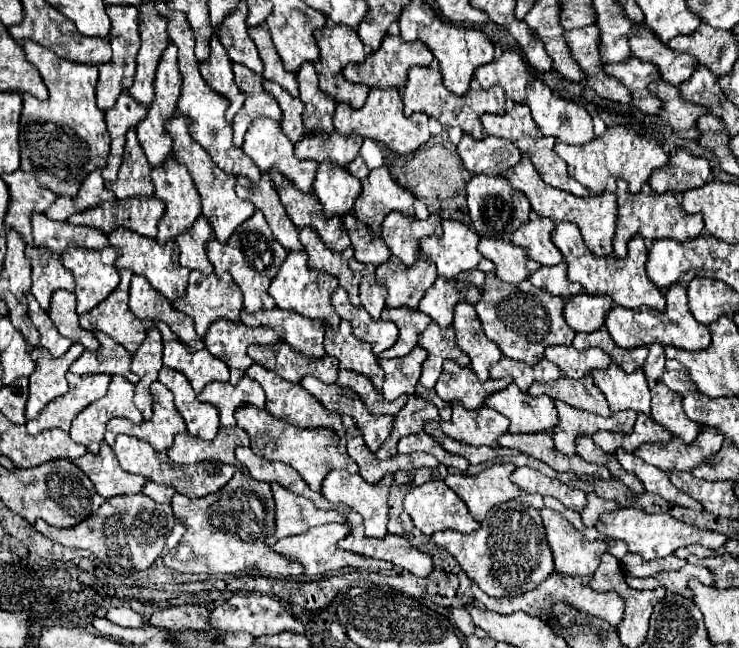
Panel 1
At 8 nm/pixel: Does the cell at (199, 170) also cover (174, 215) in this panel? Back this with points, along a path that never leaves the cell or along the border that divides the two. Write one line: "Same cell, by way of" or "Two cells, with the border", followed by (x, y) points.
Two cells, with the border (173, 159), (182, 163), (186, 167), (186, 172), (189, 172), (197, 188), (198, 196), (201, 198), (202, 216)

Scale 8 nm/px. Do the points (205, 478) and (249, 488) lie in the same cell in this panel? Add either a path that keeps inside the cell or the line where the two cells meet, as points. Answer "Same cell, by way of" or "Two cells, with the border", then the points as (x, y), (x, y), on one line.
Two cells, with the border (176, 492), (190, 498), (205, 497), (205, 495), (216, 493), (225, 487), (236, 472)

